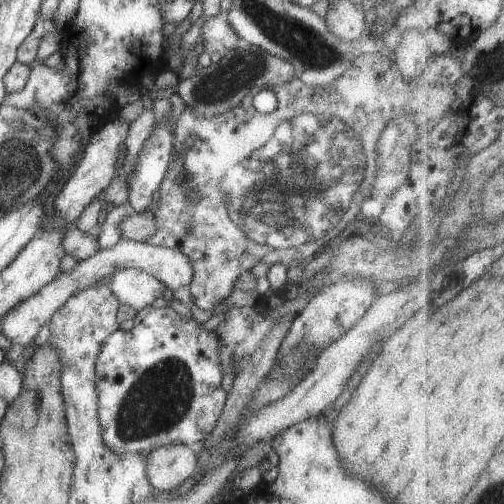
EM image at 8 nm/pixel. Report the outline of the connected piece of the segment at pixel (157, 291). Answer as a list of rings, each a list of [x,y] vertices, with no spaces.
[[[115,268],[109,275],[111,294],[120,304],[131,306],[136,312],[151,305],[165,290],[165,286],[151,274],[135,268]]]

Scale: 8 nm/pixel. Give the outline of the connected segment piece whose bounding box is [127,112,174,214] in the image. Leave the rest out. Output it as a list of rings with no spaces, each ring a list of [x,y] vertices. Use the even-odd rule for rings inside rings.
[[[170,112],[154,122],[147,139],[137,152],[133,176],[127,181],[128,211],[143,212],[152,202],[151,195],[158,190],[173,155],[174,130],[169,128]]]

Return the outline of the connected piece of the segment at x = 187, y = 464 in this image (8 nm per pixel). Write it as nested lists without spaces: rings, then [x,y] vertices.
[[[175,445],[153,448],[145,456],[145,474],[152,488],[171,491],[196,473],[195,449]]]

